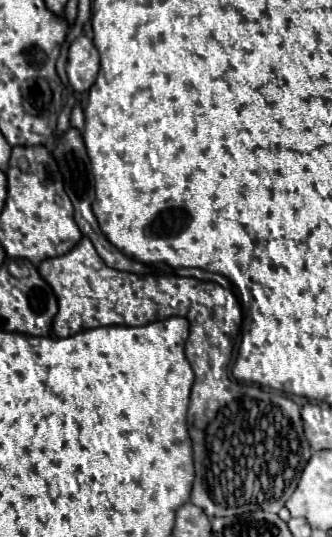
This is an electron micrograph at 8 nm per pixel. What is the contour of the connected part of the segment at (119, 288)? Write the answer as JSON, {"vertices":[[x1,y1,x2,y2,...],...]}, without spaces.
{"vertices":[[84,236,68,254,48,258,38,266,40,276,52,286,58,298,58,314,54,318,54,332,60,338,112,324,126,326,144,326,154,320,162,320,170,316,184,316,190,320,190,336,186,340,186,358,196,374,192,394,190,394,190,416,188,430,194,448,194,466,196,478,192,488,192,502,206,512,208,518,216,516,236,516,254,510,278,512,284,502,292,496,298,486,298,478,310,460,312,452,304,438,300,406,296,406,290,398,280,393,280,404,272,400,272,392,264,392,258,388,258,400,252,400,248,392,244,398,236,398,230,392,228,366,232,354,235,337,241,330,242,307,235,295,216,282,204,282,192,277,162,276,162,274,138,275,132,272,120,272,108,268,102,258,96,254,92,242]]}

